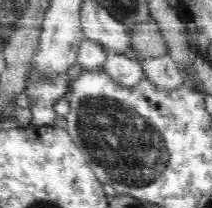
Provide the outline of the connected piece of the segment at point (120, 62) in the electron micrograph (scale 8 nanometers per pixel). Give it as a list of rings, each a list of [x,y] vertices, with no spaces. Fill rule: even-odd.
[[[109,54],[101,69],[124,87],[135,87],[145,78],[141,61],[130,54]]]

